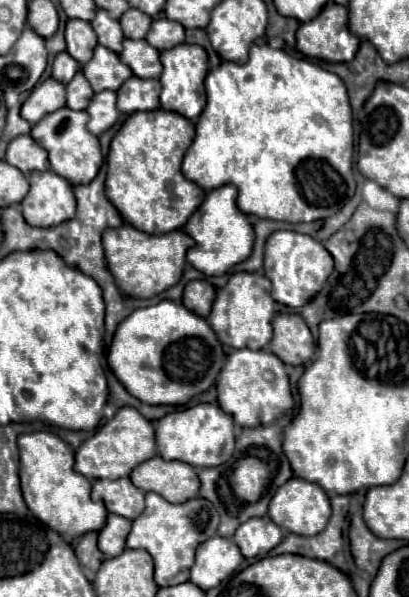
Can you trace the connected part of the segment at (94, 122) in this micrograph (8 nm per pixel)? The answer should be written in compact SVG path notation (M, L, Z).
M102 91L96 93L88 105L88 129L94 135L102 135L118 121L118 109L116 109L116 93L114 91Z

